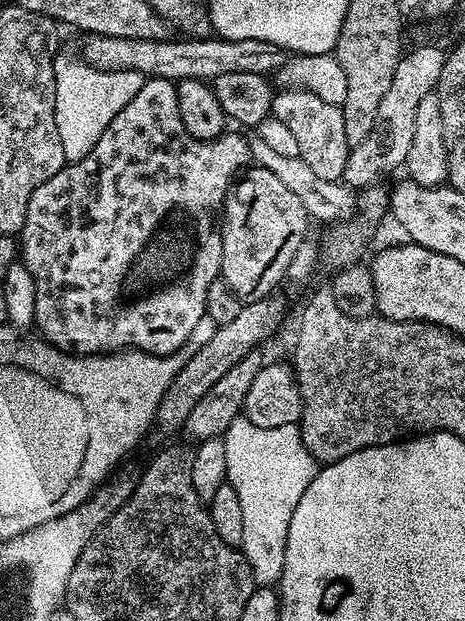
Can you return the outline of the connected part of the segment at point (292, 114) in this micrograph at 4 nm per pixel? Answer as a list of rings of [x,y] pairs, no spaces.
[[[288,87],[279,90],[270,106],[270,115],[284,121],[300,148],[298,157],[325,181],[339,182],[342,179],[345,165],[351,150],[348,137],[344,134],[344,113],[337,103],[329,103],[316,97],[316,93],[308,93],[304,89]]]

